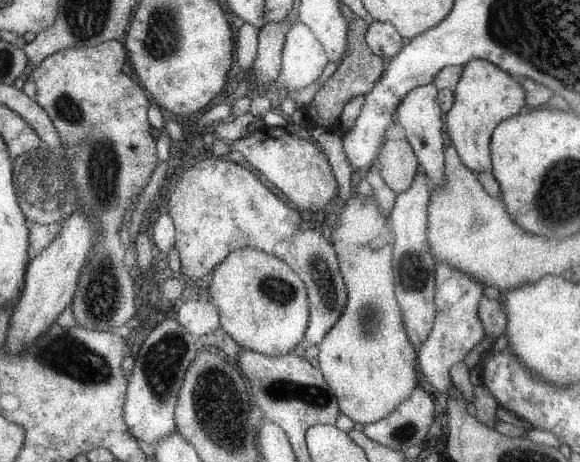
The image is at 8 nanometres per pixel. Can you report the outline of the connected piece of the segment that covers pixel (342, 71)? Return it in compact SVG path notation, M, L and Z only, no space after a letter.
M356 19L347 25L347 44L345 56L339 62L334 73L329 76L319 90L314 94L312 100L303 109L306 122L309 125L320 125L330 130L338 129L339 114L341 109L351 98L364 95L369 92L375 84L375 80L381 76L383 72L384 59L372 54L365 42L365 31L367 25L363 20Z

